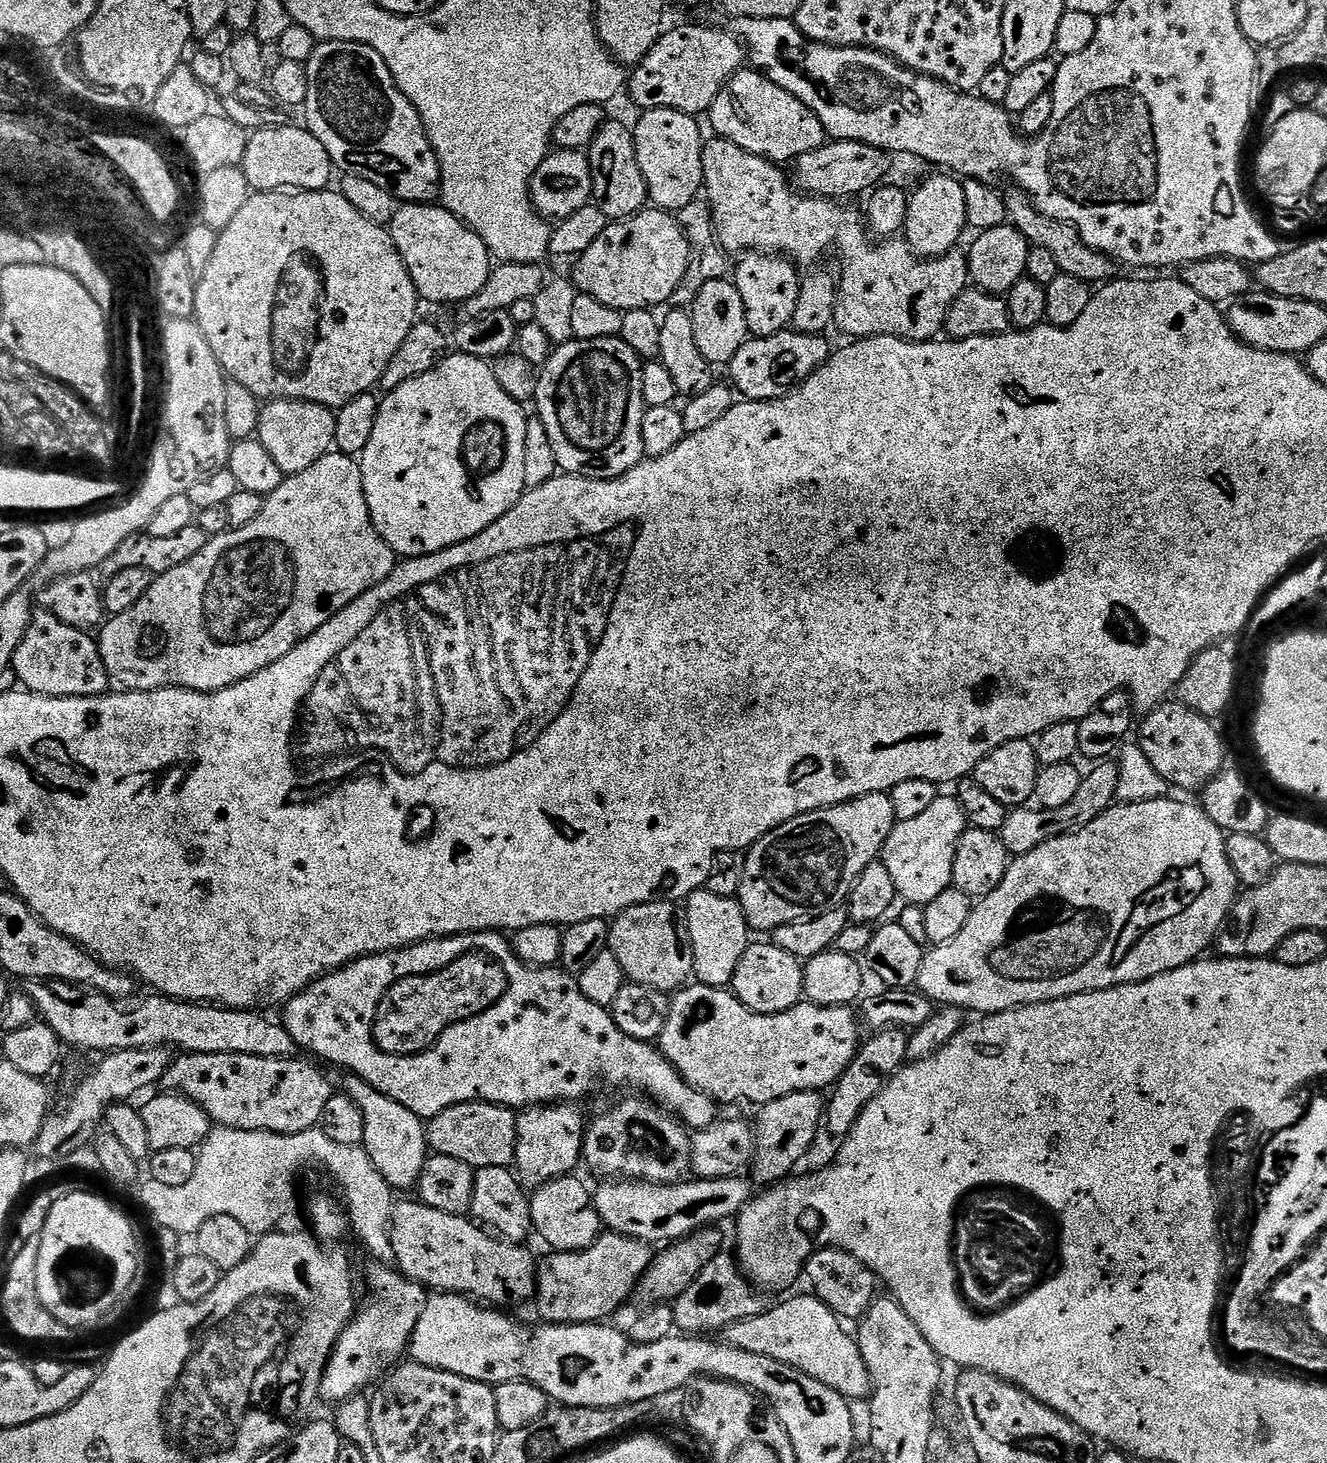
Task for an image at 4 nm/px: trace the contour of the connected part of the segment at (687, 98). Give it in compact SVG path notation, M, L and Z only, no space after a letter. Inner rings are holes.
M680 24L669 32L667 29L650 50L650 54L646 54L646 58L642 58L639 64L631 69L626 80L627 95L632 95L633 102L640 110L665 108L695 117L699 117L700 112L707 113L714 98L718 98L720 91L728 85L728 79L741 71L746 64L746 49L740 37L728 32L723 32L720 28L703 28L700 24Z

